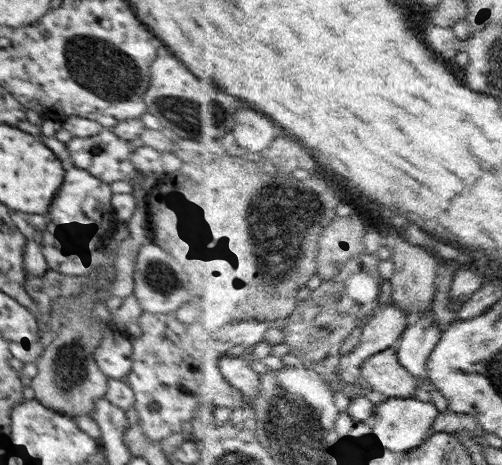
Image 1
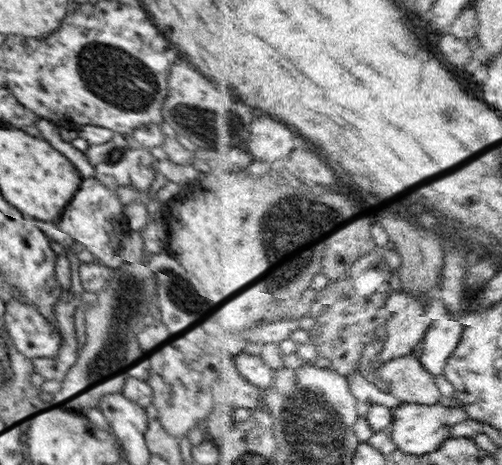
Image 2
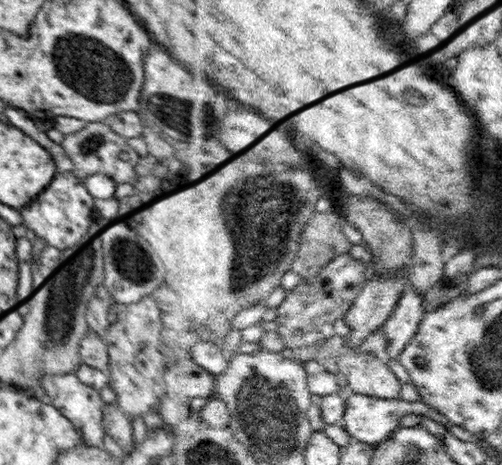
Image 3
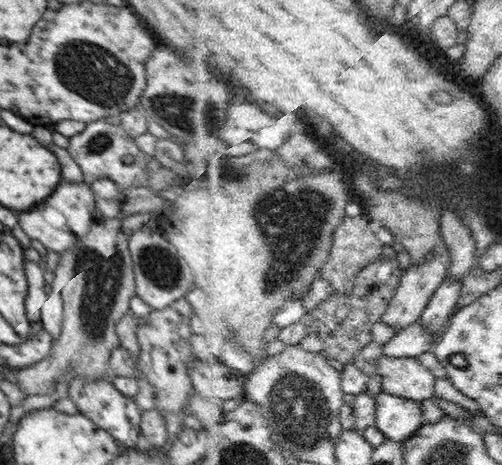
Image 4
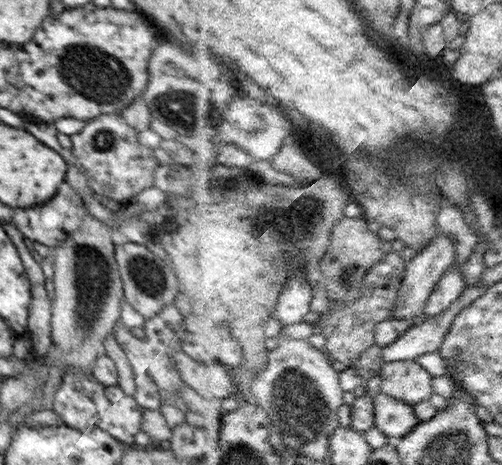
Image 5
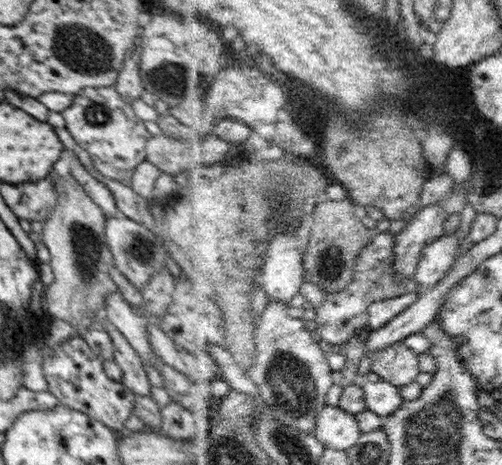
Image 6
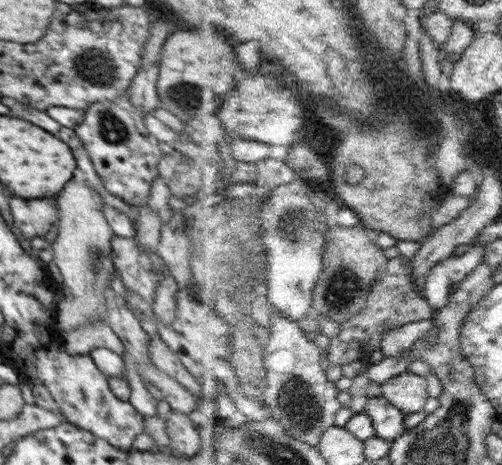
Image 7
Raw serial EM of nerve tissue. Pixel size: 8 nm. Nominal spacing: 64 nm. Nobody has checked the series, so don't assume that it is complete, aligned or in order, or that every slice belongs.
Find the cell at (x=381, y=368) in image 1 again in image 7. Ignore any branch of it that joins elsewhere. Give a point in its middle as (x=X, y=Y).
(x=411, y=393)

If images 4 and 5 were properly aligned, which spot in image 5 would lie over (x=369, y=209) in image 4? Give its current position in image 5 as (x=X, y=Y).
(x=368, y=209)

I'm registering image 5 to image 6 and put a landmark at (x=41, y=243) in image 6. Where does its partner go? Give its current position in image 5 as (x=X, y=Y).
(x=46, y=265)

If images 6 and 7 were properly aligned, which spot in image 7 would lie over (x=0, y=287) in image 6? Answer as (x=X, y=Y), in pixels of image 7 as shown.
(x=9, y=303)

